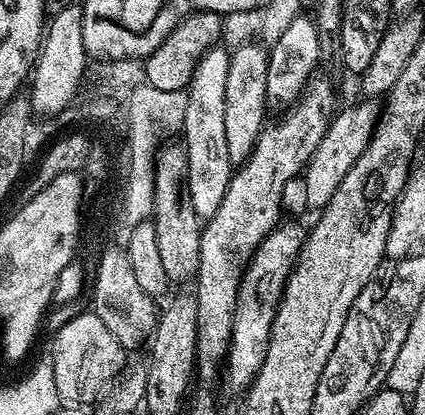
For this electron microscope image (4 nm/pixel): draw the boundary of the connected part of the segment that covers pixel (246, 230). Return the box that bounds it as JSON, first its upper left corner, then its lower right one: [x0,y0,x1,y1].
[195,77,335,386]

